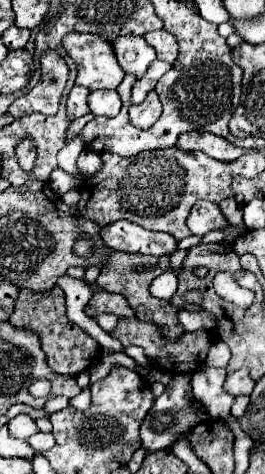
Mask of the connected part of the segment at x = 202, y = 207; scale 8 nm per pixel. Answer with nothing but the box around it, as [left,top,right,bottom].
[187,201,227,235]

